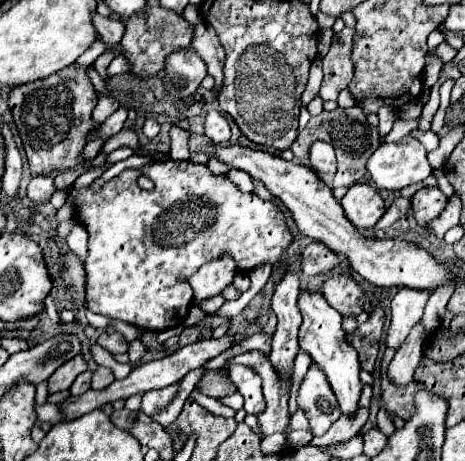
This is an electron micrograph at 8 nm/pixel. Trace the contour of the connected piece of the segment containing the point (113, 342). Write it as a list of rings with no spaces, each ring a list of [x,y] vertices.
[[[105,332],[97,338],[97,344],[103,346],[105,350],[109,350],[111,354],[121,354],[127,352],[127,340],[123,338],[123,334],[119,332]]]

